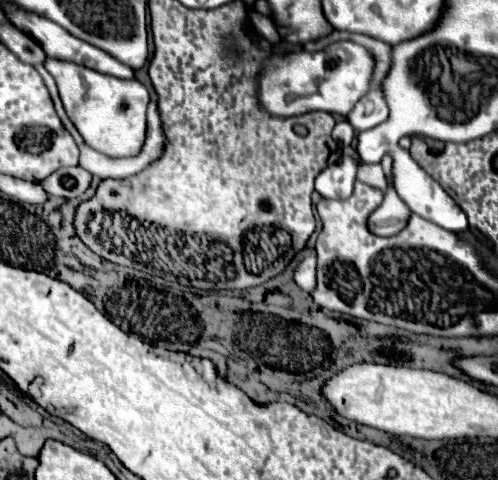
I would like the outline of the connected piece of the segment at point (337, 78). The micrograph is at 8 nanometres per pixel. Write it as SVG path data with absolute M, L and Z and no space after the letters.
M334 42L318 52L286 52L272 56L262 66L260 102L274 116L296 116L312 110L338 112L348 116L354 104L370 90L374 56L368 48L354 42Z

